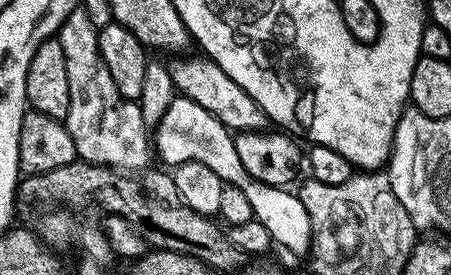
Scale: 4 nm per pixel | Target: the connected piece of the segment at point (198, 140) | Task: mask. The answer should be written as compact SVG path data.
M180 94L174 95L171 106L161 115L155 125L155 156L162 160L165 166L176 166L194 160L203 162L210 170L215 170L219 178L230 188L241 188L243 194L251 202L254 220L263 222L267 226L267 234L271 234L274 245L279 249L286 248L303 258L310 255L312 246L311 221L307 216L306 207L303 206L300 195L288 187L272 188L270 184L259 182L243 170L243 162L239 162L239 154L235 150L234 133L219 122L199 102L191 102L191 98Z

